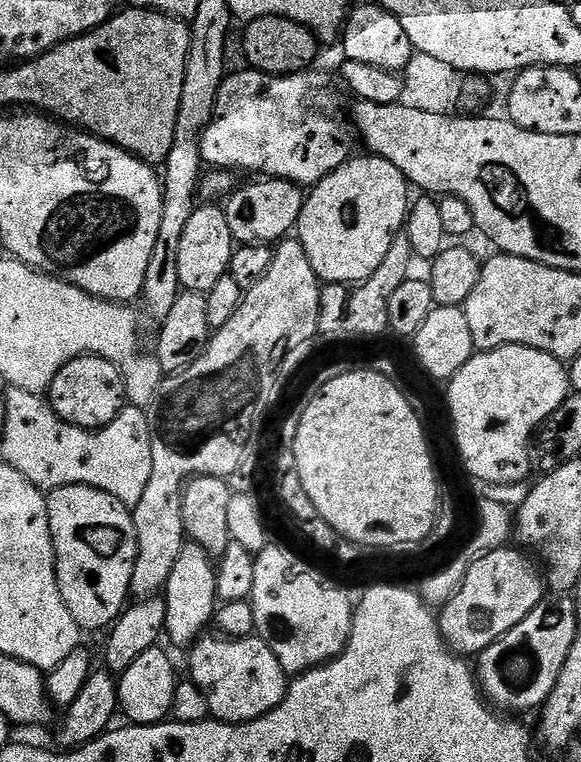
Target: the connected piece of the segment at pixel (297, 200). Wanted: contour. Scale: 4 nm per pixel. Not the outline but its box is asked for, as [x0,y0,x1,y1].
[223,178,306,246]

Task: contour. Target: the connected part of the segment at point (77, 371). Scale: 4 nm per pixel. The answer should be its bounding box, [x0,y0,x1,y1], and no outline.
[50,356,126,428]

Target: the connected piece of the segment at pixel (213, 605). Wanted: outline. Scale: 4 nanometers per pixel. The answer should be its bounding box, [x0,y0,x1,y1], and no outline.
[162,542,218,646]

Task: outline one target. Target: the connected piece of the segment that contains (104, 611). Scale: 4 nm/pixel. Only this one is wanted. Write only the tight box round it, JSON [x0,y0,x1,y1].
[46,484,136,632]

